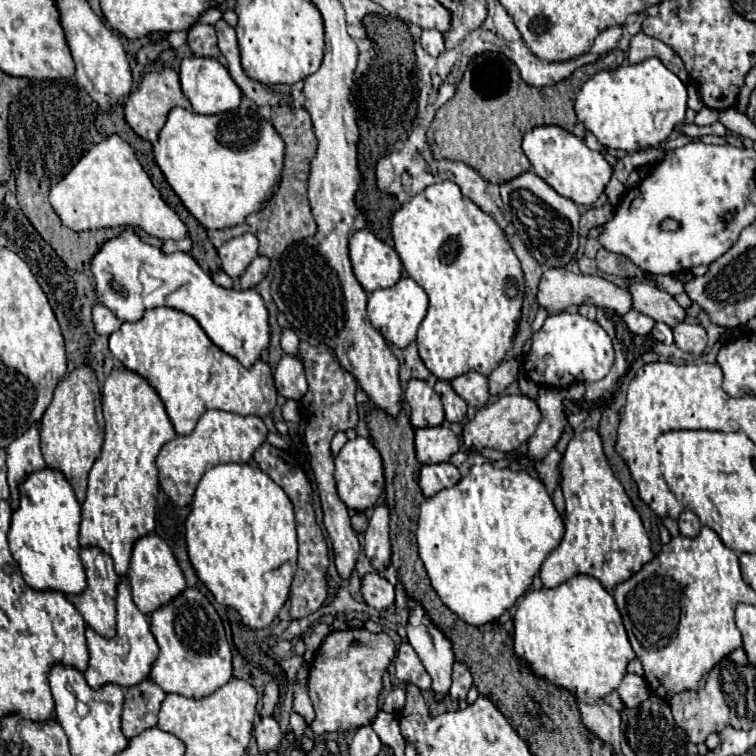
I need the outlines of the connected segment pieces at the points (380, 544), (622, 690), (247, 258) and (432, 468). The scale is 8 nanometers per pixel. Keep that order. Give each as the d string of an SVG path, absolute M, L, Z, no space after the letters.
M378 505L368 521L364 553L376 571L386 569L390 563L390 537L388 537L388 507Z
M632 673L624 675L624 679L622 679L620 687L618 687L618 693L620 693L618 697L622 699L622 703L628 709L642 705L650 697L650 689L648 689L646 679L640 677L640 675L632 675Z
M244 233L240 237L234 237L232 241L226 241L218 249L218 255L222 261L222 271L226 271L232 279L236 279L258 255L258 239L252 233Z
M436 463L436 465L422 465L420 469L420 489L424 497L432 497L438 491L452 487L460 481L460 471L452 463Z

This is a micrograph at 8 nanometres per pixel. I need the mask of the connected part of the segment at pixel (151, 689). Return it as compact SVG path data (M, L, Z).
M150 679L128 687L124 693L122 733L130 739L148 727L154 727L158 723L158 709L164 697L166 693Z

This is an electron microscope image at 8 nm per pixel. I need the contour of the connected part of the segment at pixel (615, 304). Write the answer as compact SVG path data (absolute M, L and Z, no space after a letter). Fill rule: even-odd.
M546 269L544 277L540 281L538 291L538 303L548 309L548 313L564 311L568 305L596 305L610 311L616 311L618 315L626 315L632 309L632 295L626 287L618 287L612 281L606 281L598 275L574 275L566 269ZM630 303L630 309L628 309Z

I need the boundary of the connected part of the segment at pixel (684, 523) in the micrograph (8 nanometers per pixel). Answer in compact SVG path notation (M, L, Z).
M684 511L678 519L678 525L680 525L680 533L684 537L696 537L700 533L700 527L702 527L700 519L692 511Z

